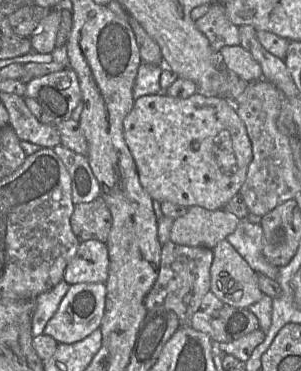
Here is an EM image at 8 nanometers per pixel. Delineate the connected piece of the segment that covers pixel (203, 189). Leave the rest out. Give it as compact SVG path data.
M166 93L142 96L135 101L133 109L124 119L124 138L129 151L134 159L139 182L152 200L162 203L165 201L190 208L200 206L210 211L223 209L224 206L239 193L242 188L253 159L252 144L247 134L245 124L237 114L236 108L226 98L209 97L195 93L186 99L174 98Z

